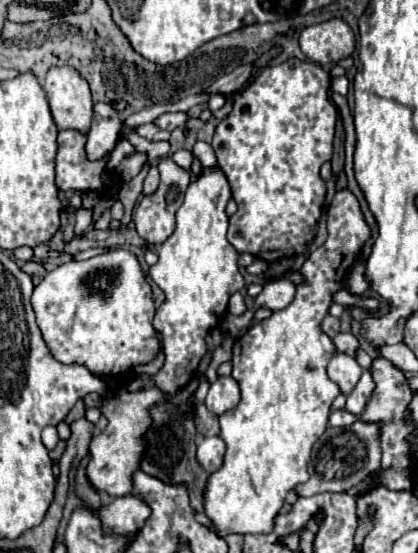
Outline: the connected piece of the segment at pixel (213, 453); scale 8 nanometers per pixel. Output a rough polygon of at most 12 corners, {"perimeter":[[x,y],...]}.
{"perimeter":[[206,437],[196,457],[212,475],[224,463],[226,445],[220,437]]}

